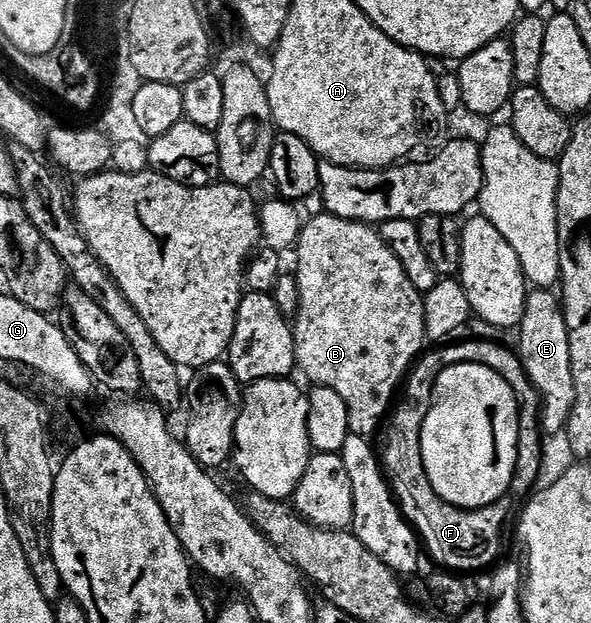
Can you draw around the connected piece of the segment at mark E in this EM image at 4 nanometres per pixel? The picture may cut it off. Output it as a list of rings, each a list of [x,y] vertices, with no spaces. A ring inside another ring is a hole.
[[[533,288],[526,299],[518,326],[518,356],[542,402],[542,429],[545,434],[565,432],[574,407],[574,375],[570,375],[570,335],[566,331],[564,306],[557,294]]]

